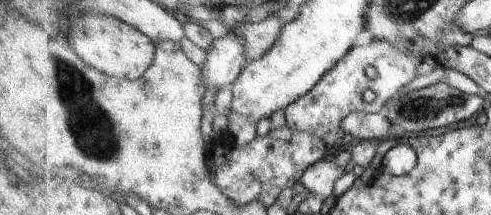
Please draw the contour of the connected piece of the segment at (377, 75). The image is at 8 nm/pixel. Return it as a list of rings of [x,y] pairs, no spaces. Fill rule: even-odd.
[[[371,40],[369,44],[353,48],[349,54],[339,60],[335,67],[332,67],[309,93],[297,99],[286,107],[286,125],[292,130],[318,135],[329,147],[339,147],[342,149],[341,125],[343,119],[353,112],[365,112],[369,114],[379,114],[385,112],[386,103],[407,83],[411,83],[417,77],[417,67],[421,65],[422,56],[412,52],[402,52],[394,44],[387,40]],[[371,89],[376,98],[366,103],[363,99],[365,91]]]

